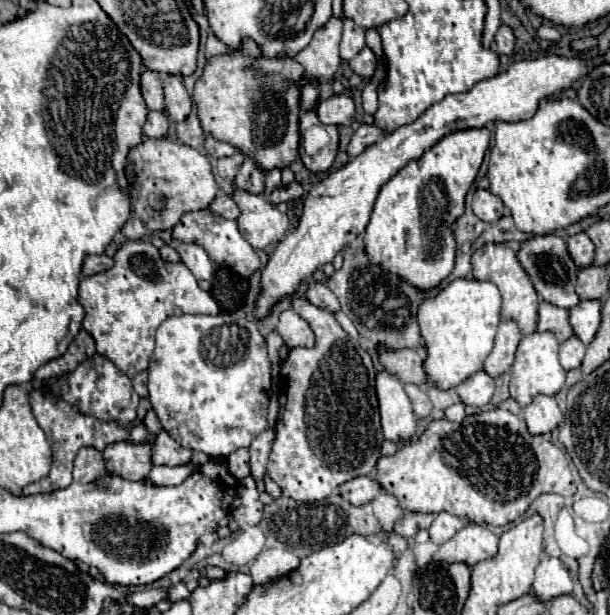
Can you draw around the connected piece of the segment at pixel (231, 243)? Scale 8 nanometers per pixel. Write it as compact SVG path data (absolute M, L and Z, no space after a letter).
M199 210L199 212L183 214L179 224L173 228L173 240L193 242L193 244L203 246L207 250L209 258L217 266L227 266L227 268L235 270L239 276L243 276L243 278L249 278L255 270L259 270L259 264L261 264L257 252L251 248L251 244L239 232L237 222L235 220L225 220L223 216L219 216L219 214L211 212L211 210Z

